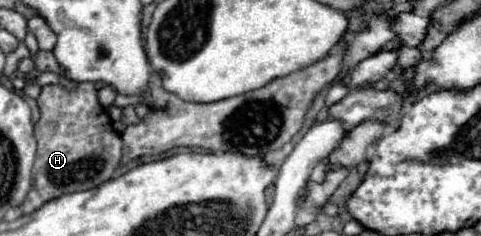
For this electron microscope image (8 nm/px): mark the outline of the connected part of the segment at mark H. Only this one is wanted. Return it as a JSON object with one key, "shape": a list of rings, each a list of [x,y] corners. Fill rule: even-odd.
{"shape":[[[81,82],[77,90],[69,92],[61,86],[43,86],[43,92],[37,98],[41,118],[35,124],[35,138],[37,138],[37,160],[33,166],[33,188],[29,190],[21,210],[23,214],[31,214],[41,208],[45,202],[59,198],[63,194],[79,192],[95,188],[117,174],[121,162],[121,134],[111,126],[111,118],[105,108],[99,104],[97,88],[93,82]]]}

